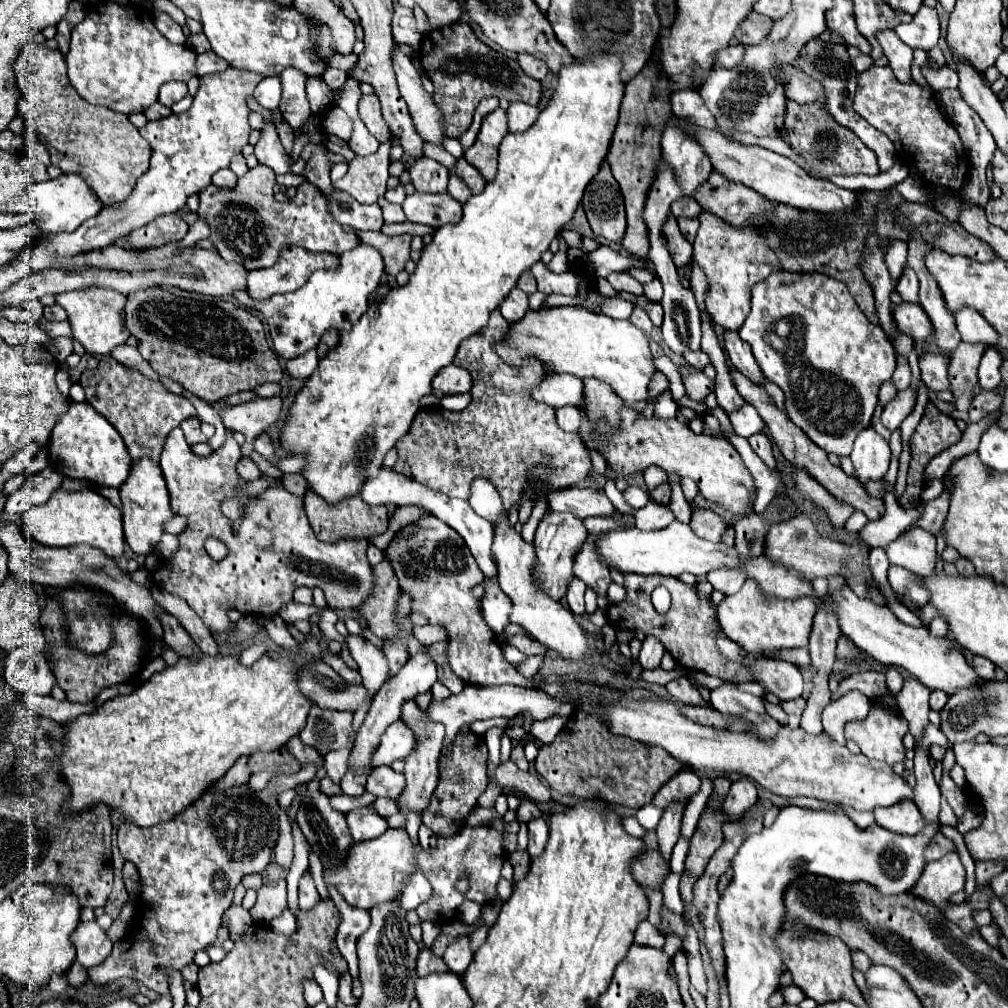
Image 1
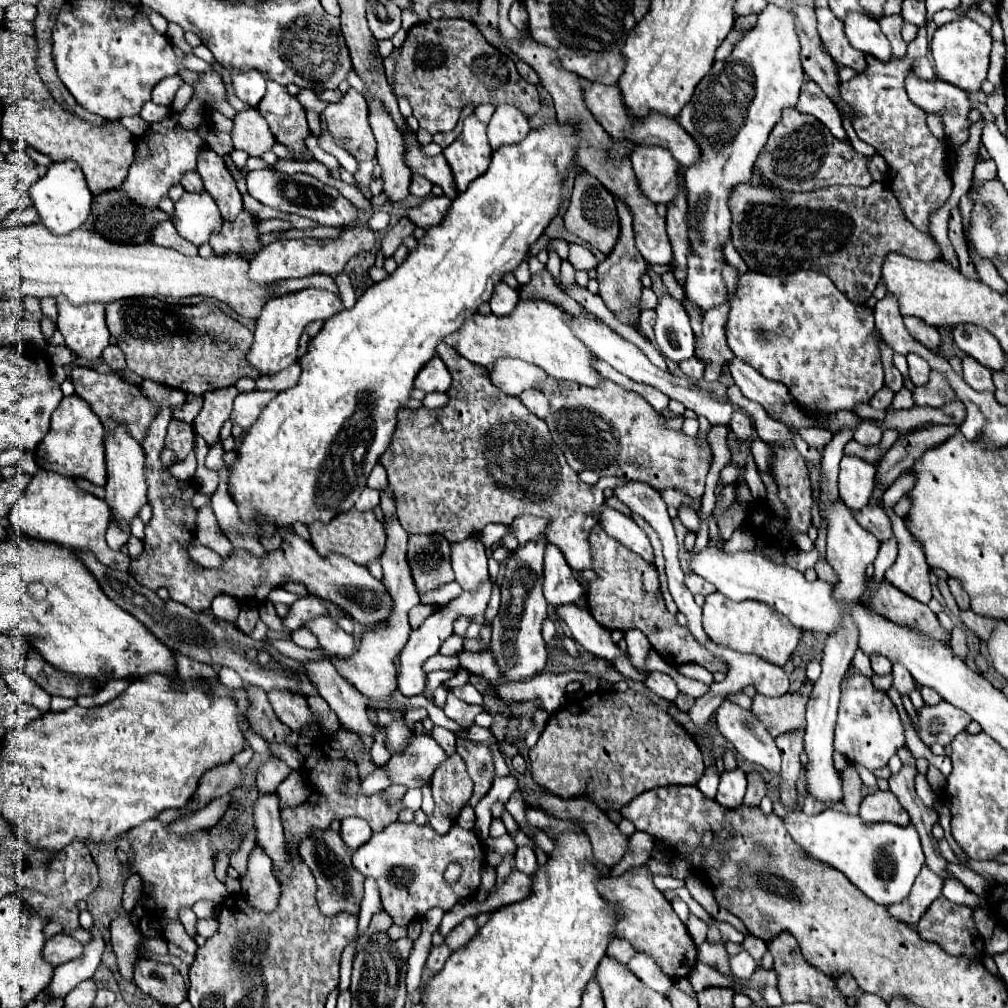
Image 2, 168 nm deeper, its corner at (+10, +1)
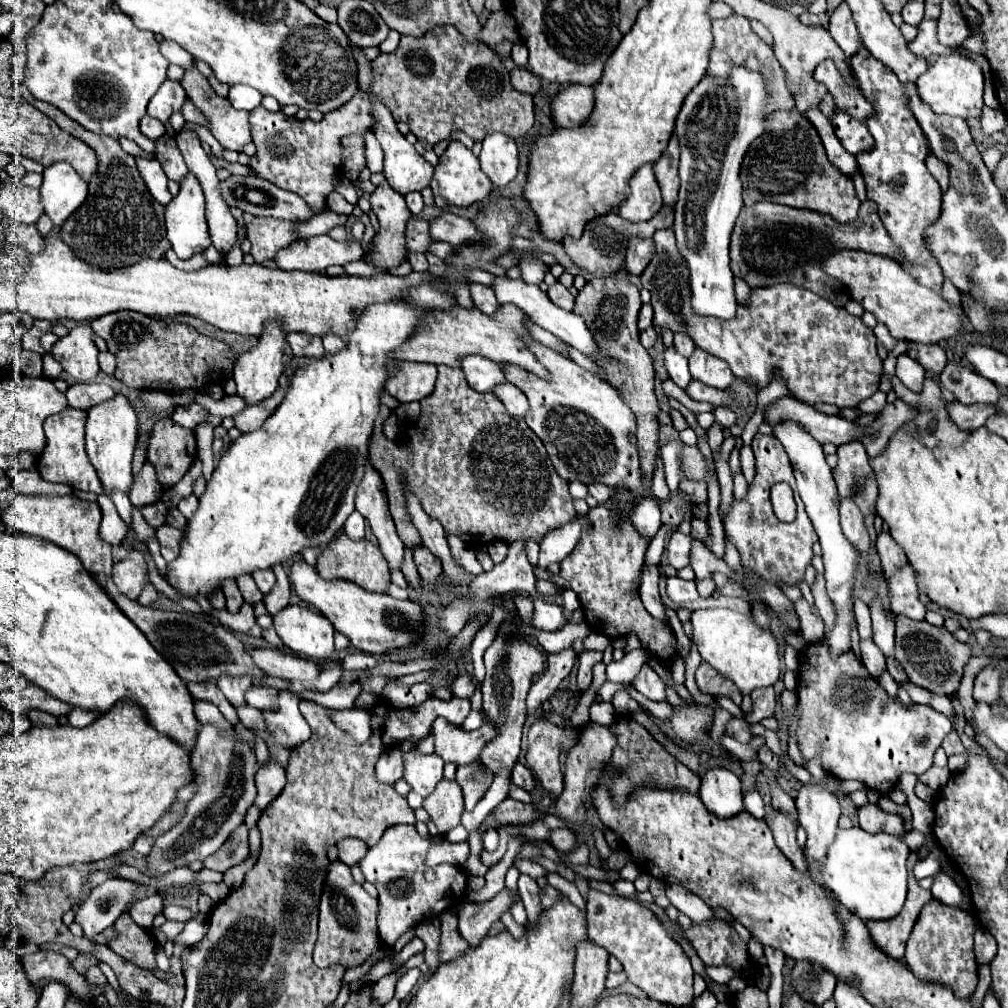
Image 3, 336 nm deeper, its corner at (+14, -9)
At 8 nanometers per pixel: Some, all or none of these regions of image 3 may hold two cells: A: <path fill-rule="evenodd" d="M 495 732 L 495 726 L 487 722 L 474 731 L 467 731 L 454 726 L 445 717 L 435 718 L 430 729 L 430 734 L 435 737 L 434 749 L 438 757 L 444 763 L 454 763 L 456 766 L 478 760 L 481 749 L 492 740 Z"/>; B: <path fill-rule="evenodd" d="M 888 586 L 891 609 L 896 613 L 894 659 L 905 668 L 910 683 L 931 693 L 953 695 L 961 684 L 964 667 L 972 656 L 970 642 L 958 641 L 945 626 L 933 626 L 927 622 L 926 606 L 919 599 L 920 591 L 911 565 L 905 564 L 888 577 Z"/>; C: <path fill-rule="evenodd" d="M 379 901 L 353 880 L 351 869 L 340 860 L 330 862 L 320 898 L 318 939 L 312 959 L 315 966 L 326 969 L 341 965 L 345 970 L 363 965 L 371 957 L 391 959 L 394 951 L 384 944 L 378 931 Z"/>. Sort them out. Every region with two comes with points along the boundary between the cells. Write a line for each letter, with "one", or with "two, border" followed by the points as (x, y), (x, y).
A: one
B: two, border (896, 616), (902, 614), (915, 620), (925, 620)
C: one

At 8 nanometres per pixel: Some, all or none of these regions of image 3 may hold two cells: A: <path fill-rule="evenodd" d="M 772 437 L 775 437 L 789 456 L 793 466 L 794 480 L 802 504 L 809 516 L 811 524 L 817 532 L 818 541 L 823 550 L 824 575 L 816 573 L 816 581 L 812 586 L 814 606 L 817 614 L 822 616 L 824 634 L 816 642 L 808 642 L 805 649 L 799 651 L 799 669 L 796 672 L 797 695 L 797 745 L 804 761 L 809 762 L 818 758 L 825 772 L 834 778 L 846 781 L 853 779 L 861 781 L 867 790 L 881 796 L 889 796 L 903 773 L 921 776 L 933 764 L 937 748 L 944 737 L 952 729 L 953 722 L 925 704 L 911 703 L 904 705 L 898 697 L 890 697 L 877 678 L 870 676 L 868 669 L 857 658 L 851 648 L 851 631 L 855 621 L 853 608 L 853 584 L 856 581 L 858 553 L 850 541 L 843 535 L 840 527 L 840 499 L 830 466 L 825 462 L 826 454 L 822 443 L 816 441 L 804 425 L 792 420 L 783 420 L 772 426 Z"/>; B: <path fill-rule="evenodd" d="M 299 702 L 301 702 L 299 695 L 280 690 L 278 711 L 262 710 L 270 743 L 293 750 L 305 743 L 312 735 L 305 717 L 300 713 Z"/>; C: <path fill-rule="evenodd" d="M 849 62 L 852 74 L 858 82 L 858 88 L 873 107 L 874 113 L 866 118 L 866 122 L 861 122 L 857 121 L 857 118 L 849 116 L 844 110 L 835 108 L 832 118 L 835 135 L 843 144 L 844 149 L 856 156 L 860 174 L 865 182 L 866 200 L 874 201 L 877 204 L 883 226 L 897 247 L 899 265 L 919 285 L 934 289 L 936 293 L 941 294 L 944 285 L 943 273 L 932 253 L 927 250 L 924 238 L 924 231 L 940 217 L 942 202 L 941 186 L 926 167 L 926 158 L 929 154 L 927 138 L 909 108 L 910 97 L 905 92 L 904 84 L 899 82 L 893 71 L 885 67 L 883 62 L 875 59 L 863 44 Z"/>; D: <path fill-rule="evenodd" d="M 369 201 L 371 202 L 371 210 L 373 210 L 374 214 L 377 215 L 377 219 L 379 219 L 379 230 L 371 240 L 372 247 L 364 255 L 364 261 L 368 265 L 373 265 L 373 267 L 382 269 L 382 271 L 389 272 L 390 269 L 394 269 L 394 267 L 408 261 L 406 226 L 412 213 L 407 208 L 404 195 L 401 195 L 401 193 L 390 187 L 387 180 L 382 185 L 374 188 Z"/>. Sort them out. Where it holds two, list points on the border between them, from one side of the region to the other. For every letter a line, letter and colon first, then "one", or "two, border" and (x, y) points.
A: two, border (824, 575), (825, 592), (836, 614), (826, 638), (829, 652), (837, 656), (851, 649)
B: one
C: two, border (866, 122), (865, 125), (870, 132), (873, 144), (868, 149), (860, 151), (856, 156)
D: one

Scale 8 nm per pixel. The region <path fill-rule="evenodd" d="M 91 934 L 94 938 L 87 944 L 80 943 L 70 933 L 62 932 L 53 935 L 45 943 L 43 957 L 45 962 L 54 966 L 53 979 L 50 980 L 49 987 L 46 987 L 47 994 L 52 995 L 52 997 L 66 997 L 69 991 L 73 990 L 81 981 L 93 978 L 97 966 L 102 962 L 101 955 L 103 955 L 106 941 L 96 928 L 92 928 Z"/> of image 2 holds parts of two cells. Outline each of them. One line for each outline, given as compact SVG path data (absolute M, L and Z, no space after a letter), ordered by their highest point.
M92 928L93 939L84 944L84 951L77 959L54 967L53 979L46 987L47 994L52 997L66 997L81 981L93 978L97 966L101 964L105 942L100 931Z
M59 933L53 935L43 947L45 962L58 967L72 959L77 959L83 954L84 944L72 937L70 933Z

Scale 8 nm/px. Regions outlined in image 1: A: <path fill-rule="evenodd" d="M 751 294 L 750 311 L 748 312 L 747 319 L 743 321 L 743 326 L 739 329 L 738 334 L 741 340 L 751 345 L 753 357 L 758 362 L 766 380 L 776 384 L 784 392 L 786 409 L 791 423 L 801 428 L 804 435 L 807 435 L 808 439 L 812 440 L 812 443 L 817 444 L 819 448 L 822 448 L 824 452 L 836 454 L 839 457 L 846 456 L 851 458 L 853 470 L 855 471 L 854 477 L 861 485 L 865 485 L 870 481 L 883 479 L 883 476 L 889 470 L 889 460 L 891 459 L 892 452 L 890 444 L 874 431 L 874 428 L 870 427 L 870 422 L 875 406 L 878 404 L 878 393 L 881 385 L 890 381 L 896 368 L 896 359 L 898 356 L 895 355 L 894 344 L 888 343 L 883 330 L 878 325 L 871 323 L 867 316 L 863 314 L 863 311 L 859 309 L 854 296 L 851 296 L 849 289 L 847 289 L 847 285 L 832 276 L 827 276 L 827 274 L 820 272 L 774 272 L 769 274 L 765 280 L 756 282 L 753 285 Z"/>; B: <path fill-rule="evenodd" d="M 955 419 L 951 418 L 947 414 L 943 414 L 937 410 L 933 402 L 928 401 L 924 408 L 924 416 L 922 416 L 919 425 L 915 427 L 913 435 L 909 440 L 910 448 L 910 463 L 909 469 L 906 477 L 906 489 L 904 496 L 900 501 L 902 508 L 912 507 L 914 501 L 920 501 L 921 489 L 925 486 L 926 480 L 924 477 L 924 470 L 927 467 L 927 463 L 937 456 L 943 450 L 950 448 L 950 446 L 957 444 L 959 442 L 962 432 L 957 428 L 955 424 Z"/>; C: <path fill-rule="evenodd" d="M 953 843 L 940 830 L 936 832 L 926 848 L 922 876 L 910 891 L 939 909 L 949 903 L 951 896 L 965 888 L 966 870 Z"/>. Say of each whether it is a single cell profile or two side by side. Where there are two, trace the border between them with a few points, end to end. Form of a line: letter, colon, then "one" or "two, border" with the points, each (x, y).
A: two, border (869, 427), (865, 427), (855, 437), (849, 456)
B: one
C: two, border (956, 853), (948, 852), (939, 858), (926, 861)

